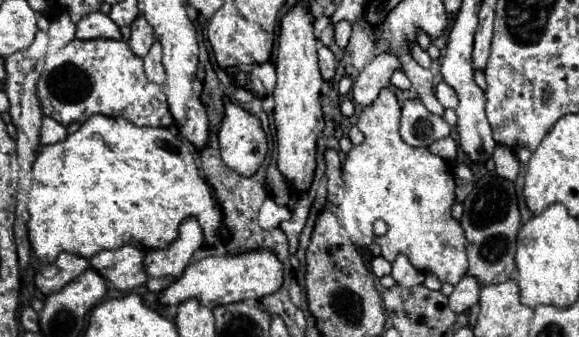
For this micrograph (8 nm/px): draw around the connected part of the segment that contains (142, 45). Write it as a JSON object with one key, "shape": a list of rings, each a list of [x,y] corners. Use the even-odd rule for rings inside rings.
{"shape":[[[139,16],[133,24],[131,24],[131,38],[129,38],[129,46],[131,50],[135,52],[135,56],[143,58],[151,44],[155,42],[155,36],[153,36],[153,28],[149,28],[149,24],[145,24],[145,18]]]}

